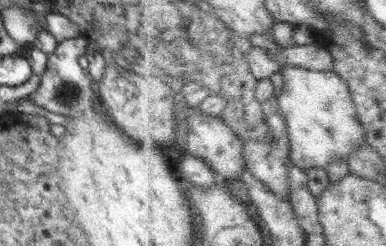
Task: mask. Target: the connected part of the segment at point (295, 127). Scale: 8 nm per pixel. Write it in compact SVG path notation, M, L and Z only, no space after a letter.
M293 64L286 65L282 73L286 85L278 99L291 140L291 150L286 155L289 162L307 172L315 167L325 170L335 160L350 160L356 152L359 154L366 148L368 132L358 115L350 84L339 73L313 71Z

